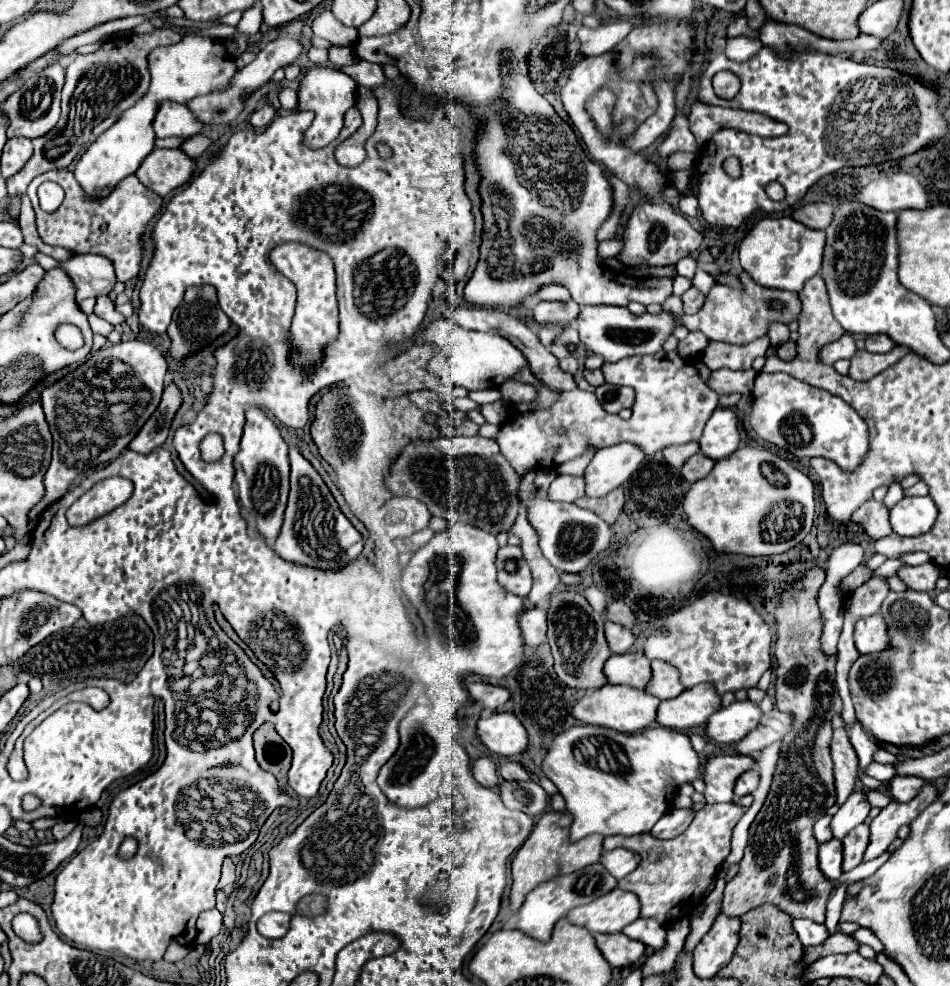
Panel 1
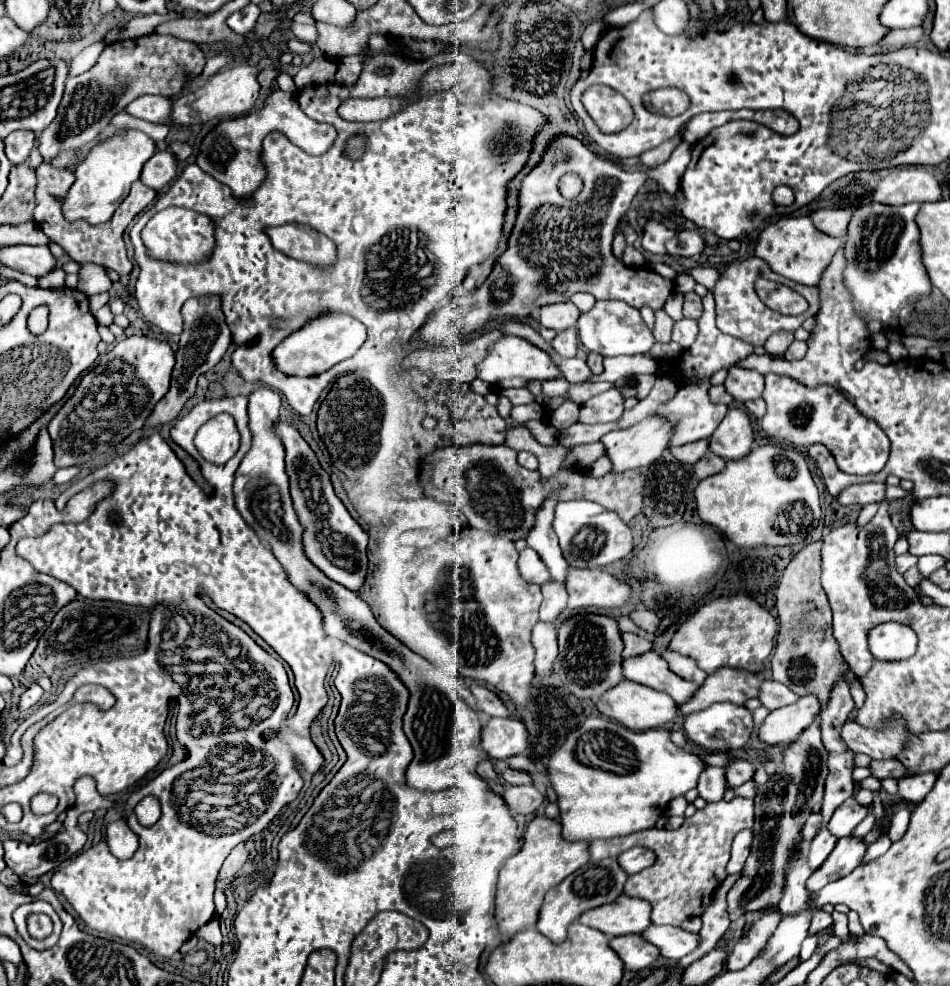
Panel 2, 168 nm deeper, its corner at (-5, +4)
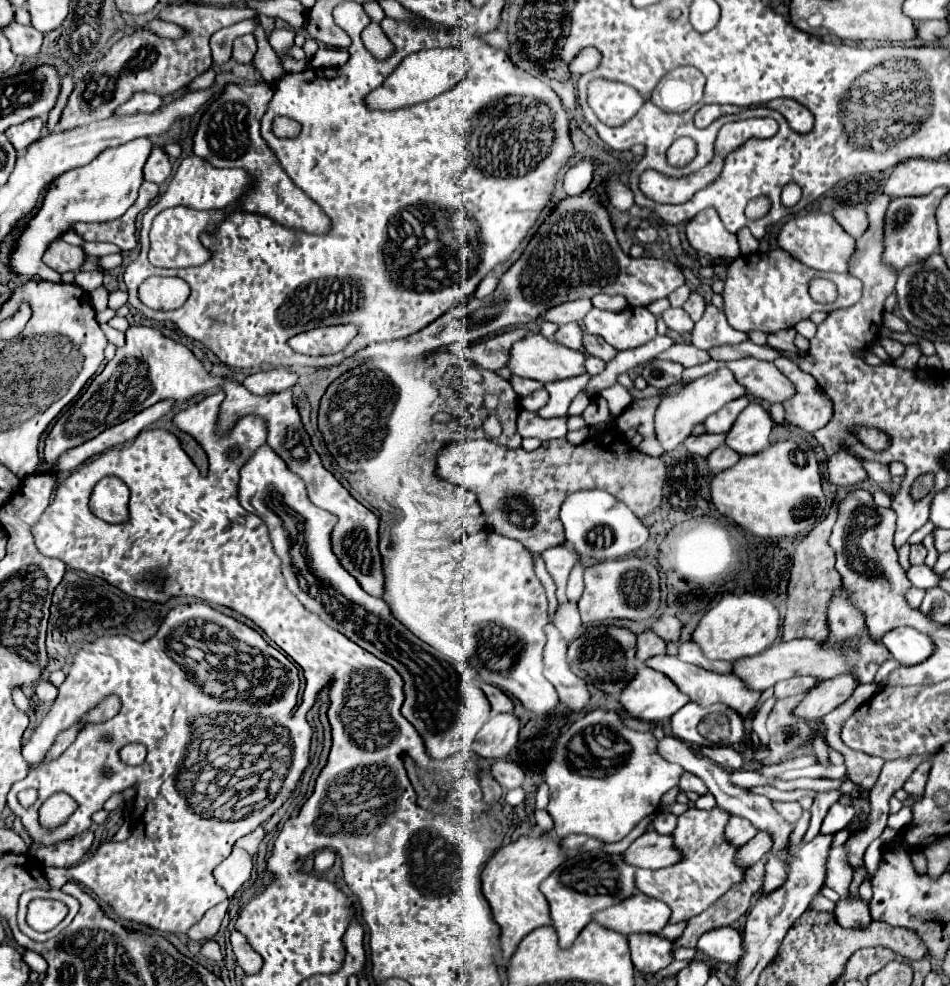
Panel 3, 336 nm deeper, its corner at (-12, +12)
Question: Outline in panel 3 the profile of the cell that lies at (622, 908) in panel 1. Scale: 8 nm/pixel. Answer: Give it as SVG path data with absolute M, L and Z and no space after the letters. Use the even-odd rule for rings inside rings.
M642 892L594 914L594 920L600 926L626 936L636 932L658 934L668 924L668 918L670 908L660 900L644 896Z

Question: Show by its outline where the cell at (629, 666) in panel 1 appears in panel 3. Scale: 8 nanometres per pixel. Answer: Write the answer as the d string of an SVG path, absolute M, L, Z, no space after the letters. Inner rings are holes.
M676 656L650 658L646 664L654 670L666 674L678 686L678 690L684 692L692 702L696 702L700 706L710 706L710 704L716 704L716 702L726 704L726 706L734 708L734 712L738 712L738 716L742 716L744 720L752 714L752 710L756 708L756 704L760 700L760 692L746 688L746 684L734 674L716 674L716 672L710 672L710 670L702 670L698 666L692 666L692 664L686 664L686 662L678 660Z

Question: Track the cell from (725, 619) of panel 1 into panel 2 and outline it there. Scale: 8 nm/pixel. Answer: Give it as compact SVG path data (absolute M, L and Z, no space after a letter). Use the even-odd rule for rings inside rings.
M735 594L719 596L703 604L691 618L687 618L679 626L667 648L683 656L691 656L707 674L719 668L739 668L761 676L765 660L773 650L775 636L777 620L769 614L769 610L745 594Z

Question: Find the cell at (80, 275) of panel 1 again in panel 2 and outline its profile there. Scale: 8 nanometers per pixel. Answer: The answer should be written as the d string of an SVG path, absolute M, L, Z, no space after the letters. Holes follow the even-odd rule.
M81 264L77 290L81 290L87 296L93 296L93 294L99 294L99 292L109 292L111 284L113 282L107 276L105 266L101 266L101 264Z

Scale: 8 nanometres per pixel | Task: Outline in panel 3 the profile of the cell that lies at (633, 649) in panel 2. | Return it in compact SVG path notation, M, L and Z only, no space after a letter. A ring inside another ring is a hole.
M646 630L638 636L638 646L636 646L636 660L644 664L652 656L664 656L666 654L666 644L662 638L658 638L652 630Z

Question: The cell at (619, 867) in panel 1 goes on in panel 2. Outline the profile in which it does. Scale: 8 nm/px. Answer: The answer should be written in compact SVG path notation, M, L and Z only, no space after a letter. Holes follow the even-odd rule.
M635 846L635 848L629 848L629 850L625 850L623 854L619 854L619 856L617 856L617 862L619 862L619 866L621 866L627 874L635 874L635 872L641 872L641 870L645 870L647 866L655 864L655 854L653 854L649 848Z

